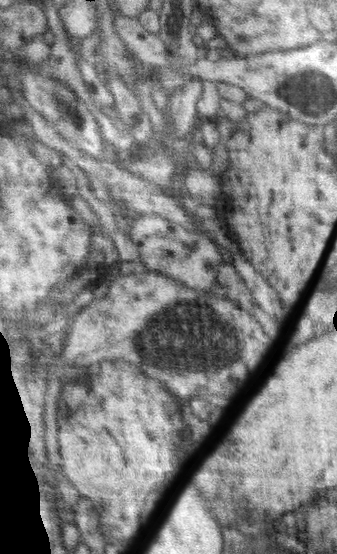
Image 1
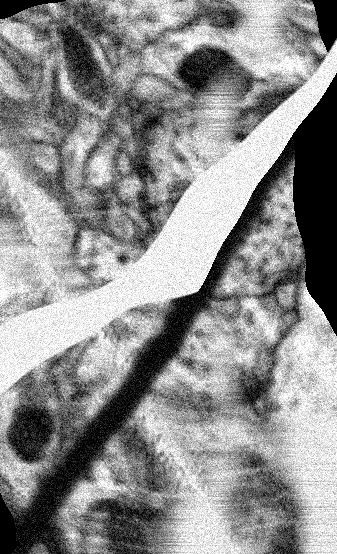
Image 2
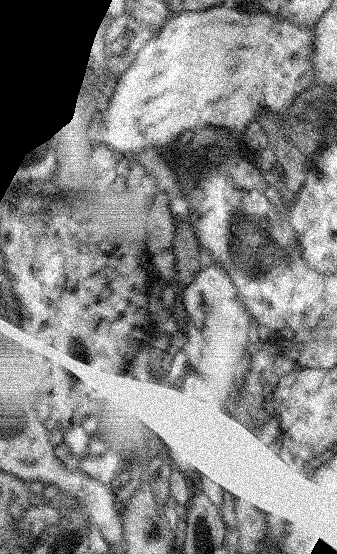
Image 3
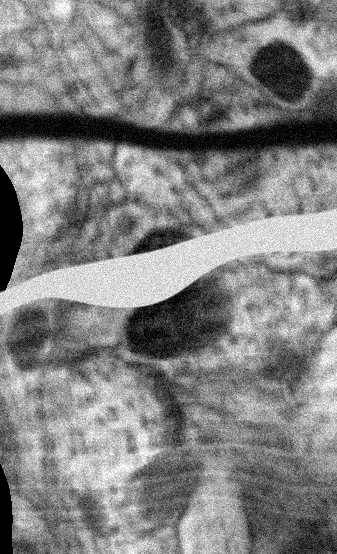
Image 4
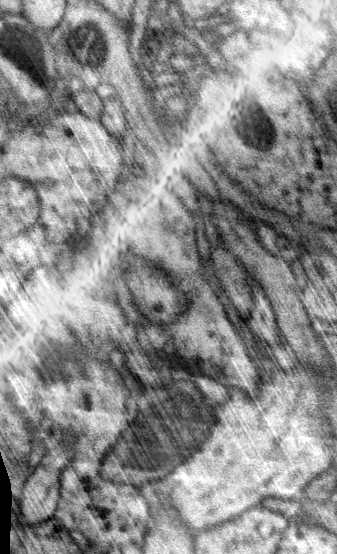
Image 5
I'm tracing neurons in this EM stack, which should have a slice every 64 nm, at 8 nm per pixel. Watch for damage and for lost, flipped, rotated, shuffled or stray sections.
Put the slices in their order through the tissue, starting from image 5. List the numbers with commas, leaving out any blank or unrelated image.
5, 3, 1, 4, 2

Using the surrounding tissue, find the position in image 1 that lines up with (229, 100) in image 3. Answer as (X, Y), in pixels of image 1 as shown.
(243, 427)

